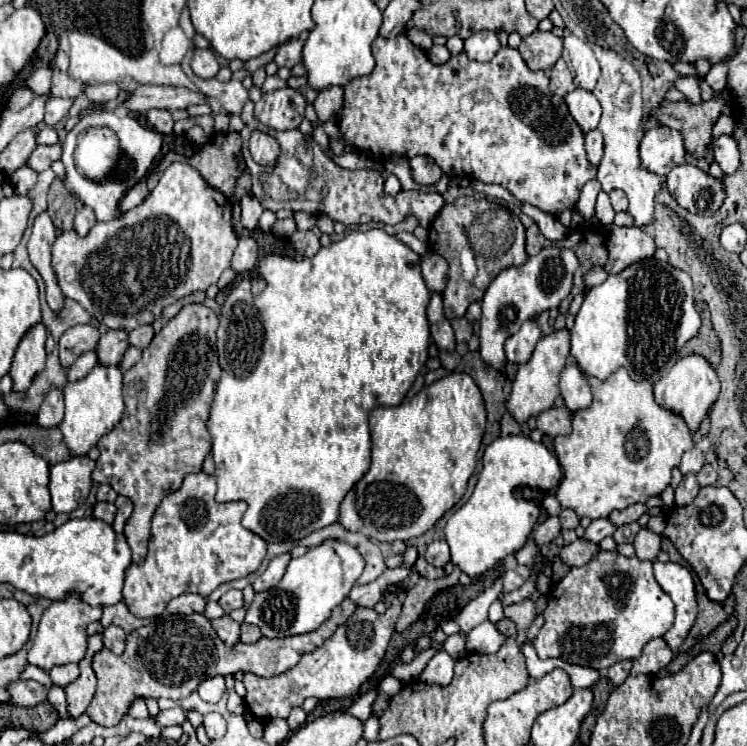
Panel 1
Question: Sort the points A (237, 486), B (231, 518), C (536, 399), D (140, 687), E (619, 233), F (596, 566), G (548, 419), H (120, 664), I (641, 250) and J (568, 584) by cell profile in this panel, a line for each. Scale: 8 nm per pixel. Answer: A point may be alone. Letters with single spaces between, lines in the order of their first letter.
A
B
C
D H
E I
F J
G

